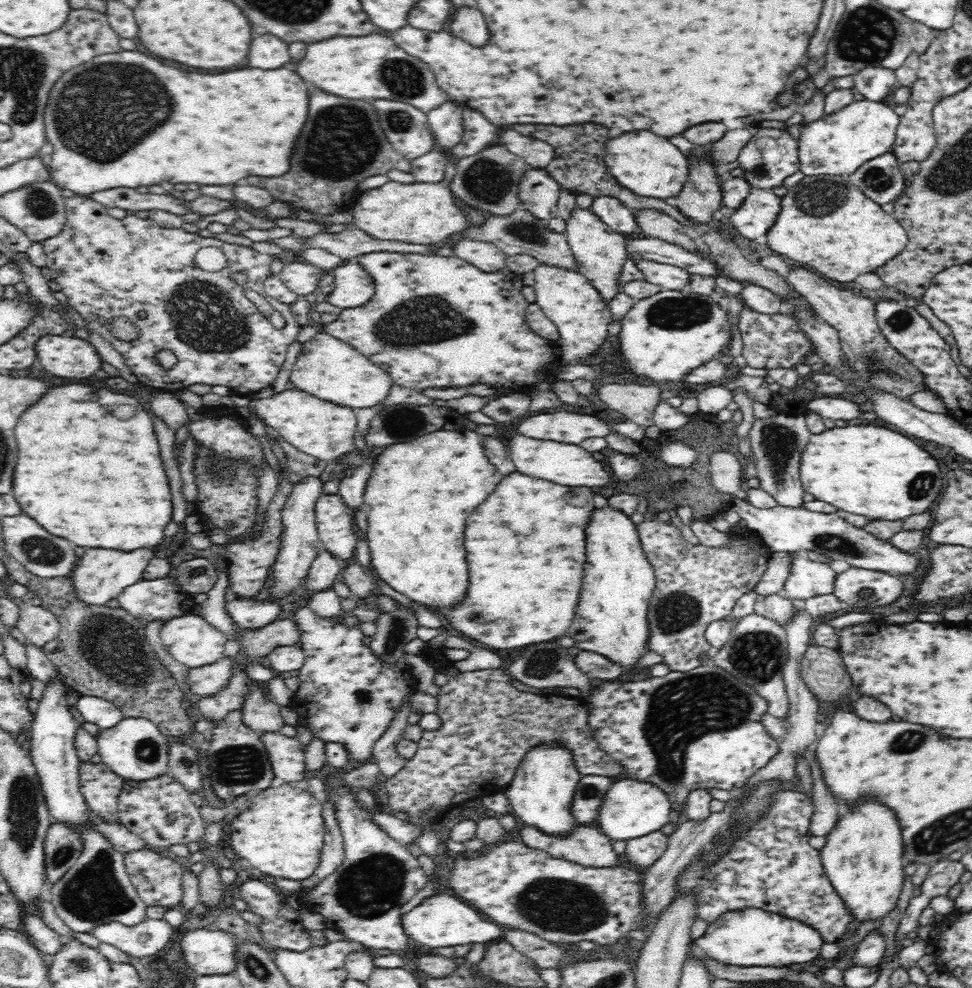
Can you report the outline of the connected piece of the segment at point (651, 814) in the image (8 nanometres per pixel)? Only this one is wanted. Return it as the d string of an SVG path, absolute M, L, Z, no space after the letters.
M621 777L616 779L604 796L604 804L600 810L600 820L596 827L610 839L628 841L639 838L660 829L670 822L672 804L664 789L656 786L652 781Z

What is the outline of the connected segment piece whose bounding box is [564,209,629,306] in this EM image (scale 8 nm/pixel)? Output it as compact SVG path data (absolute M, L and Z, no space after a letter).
M575 209L567 220L564 233L579 271L592 283L592 286L600 293L602 301L609 306L616 296L622 293L621 288L624 284L622 271L629 258L628 240L605 226L590 210Z

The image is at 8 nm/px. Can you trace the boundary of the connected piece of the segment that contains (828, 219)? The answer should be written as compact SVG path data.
M804 176L781 198L780 210L763 239L770 250L818 270L824 278L836 282L854 282L858 276L870 274L898 256L907 245L906 231L882 207L858 190L847 176Z

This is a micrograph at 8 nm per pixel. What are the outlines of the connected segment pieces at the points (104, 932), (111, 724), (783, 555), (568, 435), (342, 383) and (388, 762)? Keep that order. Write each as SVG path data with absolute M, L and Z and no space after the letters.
M144 920L135 927L123 927L113 922L103 924L90 932L101 944L114 946L132 958L152 956L164 949L173 932L164 920Z
M78 696L76 708L85 722L96 724L101 730L114 728L123 719L116 705L98 697Z
M768 552L766 570L753 591L764 596L778 594L791 573L793 562L798 557L800 556L795 552Z
M568 411L531 414L516 424L516 434L520 436L573 445L579 445L586 438L604 438L611 432L609 424L598 417Z
M322 333L302 343L302 352L292 367L289 379L298 392L354 410L382 404L394 385L384 369L372 364L349 344Z
M408 704L401 708L401 711L396 713L395 719L390 723L390 726L382 732L376 744L374 745L374 758L381 772L381 778L386 778L396 774L407 761L403 758L396 749L398 742L402 740L404 728L408 726Z

